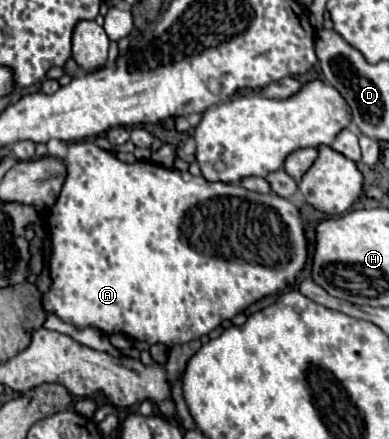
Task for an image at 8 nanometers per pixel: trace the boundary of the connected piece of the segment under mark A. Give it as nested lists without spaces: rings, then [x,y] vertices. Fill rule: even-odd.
[[[91,141],[81,143],[69,143],[69,151],[63,157],[67,167],[67,179],[65,185],[57,197],[57,201],[43,211],[43,219],[49,225],[51,235],[51,259],[49,259],[49,275],[51,275],[51,287],[47,293],[41,293],[41,301],[45,305],[47,313],[57,315],[61,321],[73,325],[75,329],[93,327],[107,335],[121,333],[125,337],[145,341],[149,345],[163,343],[167,347],[189,343],[193,339],[201,339],[203,335],[211,333],[221,325],[225,319],[233,319],[237,313],[243,313],[251,303],[263,299],[265,295],[285,291],[295,285],[297,273],[303,269],[307,259],[307,241],[305,241],[305,221],[301,219],[299,209],[289,203],[287,199],[275,195],[275,193],[253,193],[239,185],[225,185],[221,181],[215,181],[209,185],[205,177],[195,177],[189,171],[177,171],[177,169],[165,169],[151,161],[135,161],[135,163],[123,163],[109,151],[99,149]]]

